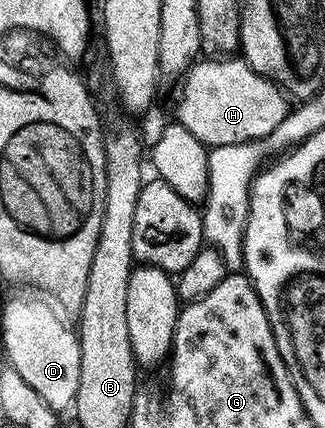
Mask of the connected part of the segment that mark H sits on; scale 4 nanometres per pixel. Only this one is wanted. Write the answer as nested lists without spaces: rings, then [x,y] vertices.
[[[236,55],[197,60],[184,74],[182,84],[175,120],[207,147],[262,140],[271,135],[290,111],[284,90],[255,73]]]

